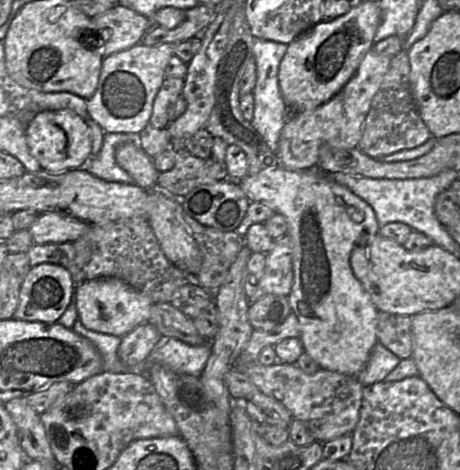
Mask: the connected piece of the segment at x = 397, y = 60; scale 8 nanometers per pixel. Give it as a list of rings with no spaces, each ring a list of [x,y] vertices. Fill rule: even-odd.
[[[400,50],[391,58],[389,69],[374,95],[366,116],[358,149],[372,158],[408,150],[422,145],[432,137],[423,122],[410,86],[408,51]]]

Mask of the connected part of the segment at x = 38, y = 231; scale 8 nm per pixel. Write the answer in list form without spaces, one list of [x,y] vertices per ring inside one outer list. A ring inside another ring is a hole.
[[[57,212],[39,214],[28,228],[34,244],[73,243],[87,232],[91,224]]]

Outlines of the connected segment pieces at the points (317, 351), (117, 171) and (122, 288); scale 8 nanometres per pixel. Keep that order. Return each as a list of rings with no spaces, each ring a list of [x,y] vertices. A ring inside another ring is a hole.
[[[281,165],[246,175],[238,184],[249,201],[263,202],[282,214],[287,222],[287,235],[293,243],[293,283],[288,295],[292,313],[297,316],[303,350],[322,369],[341,374],[357,376],[367,365],[371,351],[376,344],[378,309],[369,294],[355,277],[350,267],[353,248],[360,245],[360,239],[368,241],[379,233],[372,207],[347,187],[326,176],[318,166],[306,170],[292,170]]]
[[[105,132],[100,151],[91,156],[84,167],[94,176],[110,182],[135,183],[133,178],[115,160],[115,150],[120,144],[129,143],[141,147],[138,133]]]
[[[110,277],[96,278],[76,285],[74,300],[78,319],[87,329],[119,337],[146,323],[154,304],[126,282]]]

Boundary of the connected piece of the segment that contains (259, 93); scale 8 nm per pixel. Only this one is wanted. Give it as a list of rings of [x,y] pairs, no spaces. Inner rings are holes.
[[[255,39],[253,57],[256,64],[256,82],[252,90],[254,111],[251,125],[262,136],[268,147],[276,154],[281,130],[292,116],[281,96],[278,83],[278,69],[287,46],[284,43]]]

